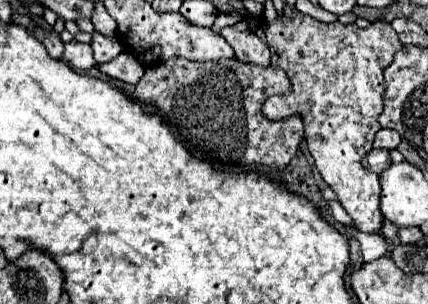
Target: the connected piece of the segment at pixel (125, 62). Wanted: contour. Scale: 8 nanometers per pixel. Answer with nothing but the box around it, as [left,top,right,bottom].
[98,53,144,85]

